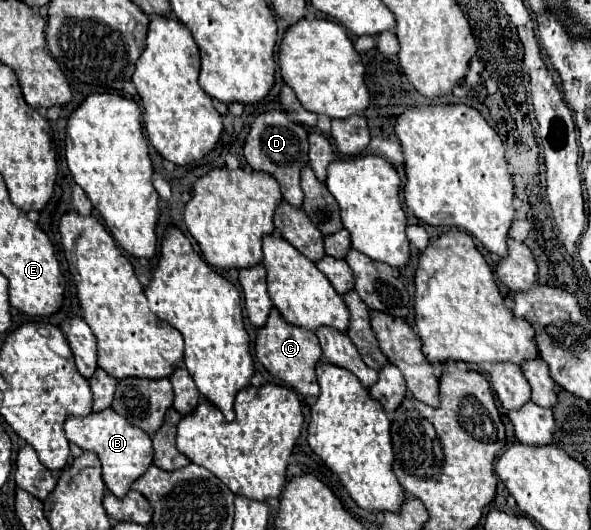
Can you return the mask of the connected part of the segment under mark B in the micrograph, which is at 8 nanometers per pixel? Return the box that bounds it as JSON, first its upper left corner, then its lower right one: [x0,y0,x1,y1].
[63,408,153,498]

